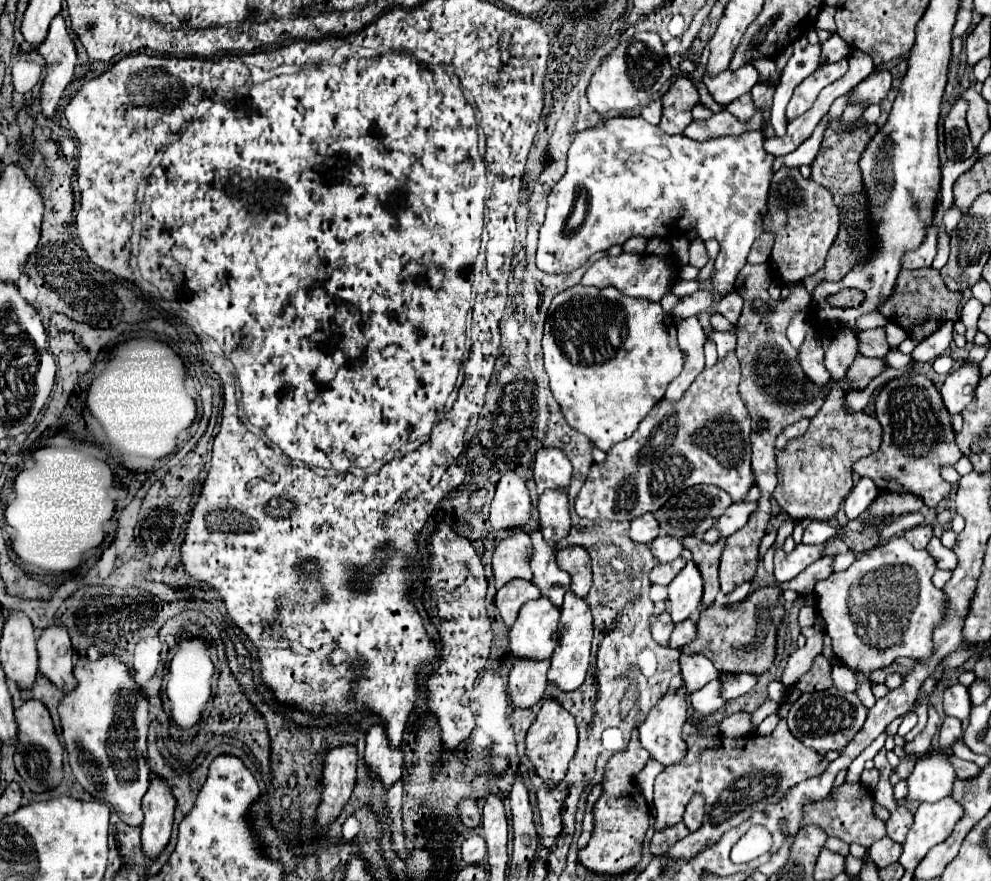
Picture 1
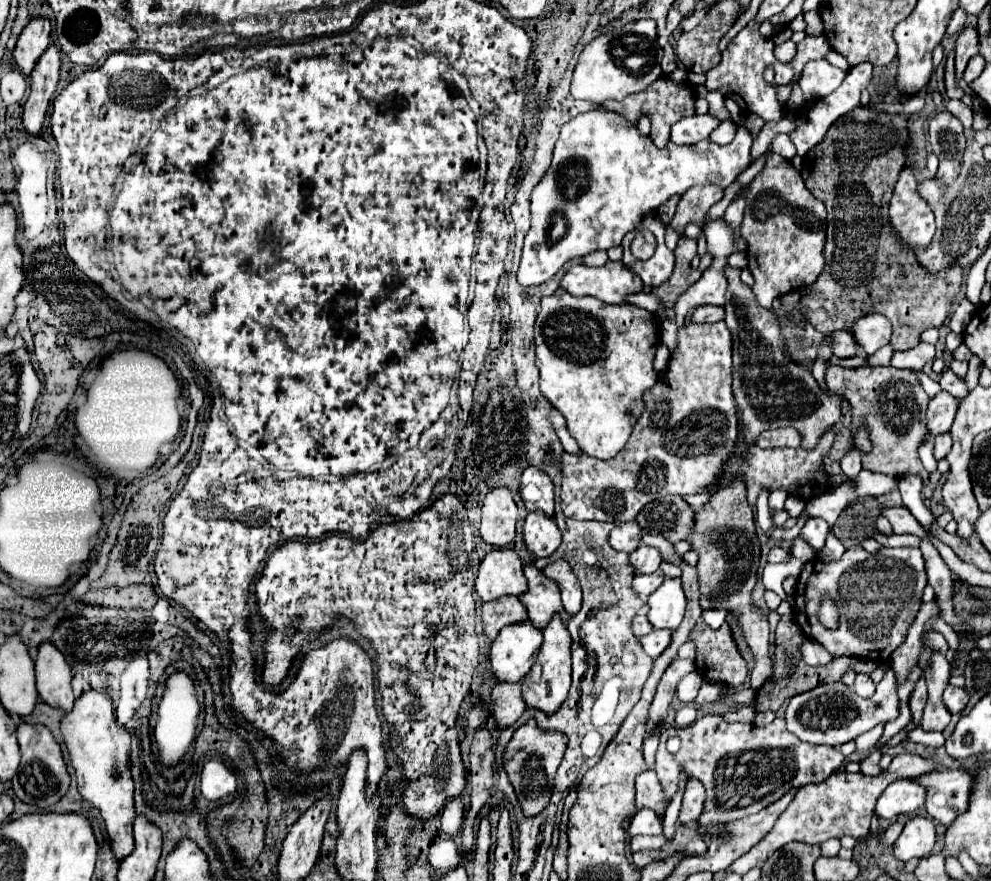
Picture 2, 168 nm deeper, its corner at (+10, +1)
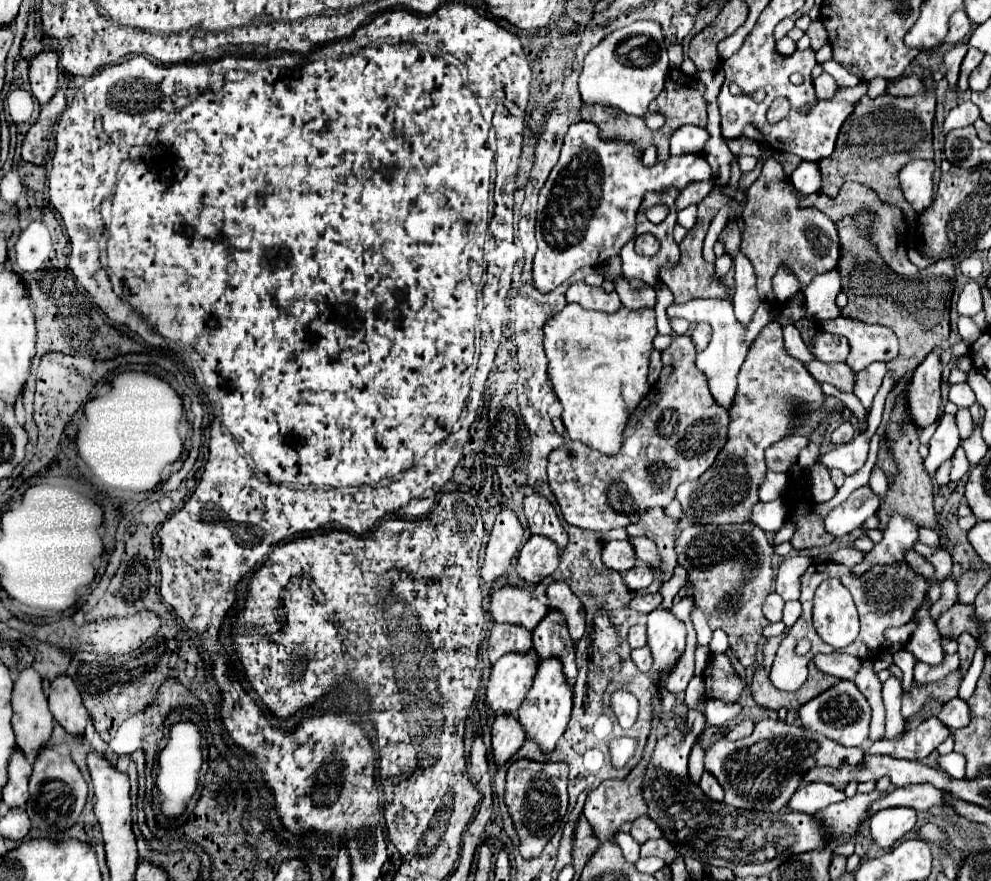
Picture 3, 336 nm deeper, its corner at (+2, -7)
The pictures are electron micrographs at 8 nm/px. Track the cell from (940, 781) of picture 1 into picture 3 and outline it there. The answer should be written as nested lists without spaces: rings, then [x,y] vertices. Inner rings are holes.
[[[894,807],[878,811],[870,817],[870,837],[880,849],[890,849],[896,841],[900,841],[916,823],[916,813],[908,807]]]

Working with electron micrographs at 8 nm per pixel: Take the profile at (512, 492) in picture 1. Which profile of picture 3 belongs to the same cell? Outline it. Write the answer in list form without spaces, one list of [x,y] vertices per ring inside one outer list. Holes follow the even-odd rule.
[[[510,509],[500,511],[494,529],[490,533],[490,541],[486,545],[486,557],[482,565],[484,583],[494,583],[506,573],[512,557],[520,549],[522,537],[524,537],[524,529],[518,517],[514,515],[514,511]]]

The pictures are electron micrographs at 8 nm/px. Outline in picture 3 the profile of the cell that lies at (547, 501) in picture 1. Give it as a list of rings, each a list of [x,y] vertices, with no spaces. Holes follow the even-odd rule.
[[[534,535],[524,543],[524,547],[518,555],[516,573],[526,583],[536,585],[544,577],[552,575],[556,571],[558,563],[560,563],[558,547],[552,541],[542,539],[540,535]]]

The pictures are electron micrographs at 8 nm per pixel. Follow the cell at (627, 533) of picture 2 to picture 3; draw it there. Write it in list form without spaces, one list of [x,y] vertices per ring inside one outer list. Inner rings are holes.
[[[610,541],[602,549],[602,563],[618,573],[624,573],[636,565],[636,555],[632,555],[632,545],[628,541]]]

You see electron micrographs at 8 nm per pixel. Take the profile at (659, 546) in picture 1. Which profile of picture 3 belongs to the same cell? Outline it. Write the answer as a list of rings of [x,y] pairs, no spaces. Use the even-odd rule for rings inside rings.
[[[638,565],[638,567],[632,567],[630,571],[626,571],[622,575],[622,579],[630,591],[640,591],[640,589],[646,589],[654,581],[654,571],[646,565]]]

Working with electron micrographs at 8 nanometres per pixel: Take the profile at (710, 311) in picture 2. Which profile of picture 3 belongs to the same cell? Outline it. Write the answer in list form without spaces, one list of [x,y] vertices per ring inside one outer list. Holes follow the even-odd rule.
[[[698,323],[696,329],[692,331],[692,341],[696,345],[696,351],[704,351],[708,347],[710,337],[712,337],[712,327],[708,327],[708,323]]]

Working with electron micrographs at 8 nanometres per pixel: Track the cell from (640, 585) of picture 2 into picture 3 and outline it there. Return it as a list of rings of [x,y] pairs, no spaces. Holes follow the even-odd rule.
[[[654,593],[654,595],[636,595],[632,601],[630,601],[630,607],[636,609],[638,613],[650,613],[654,609],[658,609],[662,603],[662,595],[660,593]]]

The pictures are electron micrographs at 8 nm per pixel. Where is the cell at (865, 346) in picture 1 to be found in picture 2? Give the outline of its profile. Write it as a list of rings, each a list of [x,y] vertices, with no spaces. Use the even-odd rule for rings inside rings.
[[[834,331],[834,355],[836,357],[854,357],[858,353],[858,343],[850,331]]]

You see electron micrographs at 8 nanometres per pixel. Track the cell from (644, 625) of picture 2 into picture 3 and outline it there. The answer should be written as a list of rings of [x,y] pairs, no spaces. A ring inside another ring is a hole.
[[[636,623],[630,633],[628,633],[628,643],[630,647],[644,647],[646,645],[646,635],[644,635],[644,623]]]

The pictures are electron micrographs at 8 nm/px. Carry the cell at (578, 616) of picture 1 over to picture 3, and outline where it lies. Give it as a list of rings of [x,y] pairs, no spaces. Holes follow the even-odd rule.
[[[556,659],[542,661],[538,665],[534,685],[530,687],[518,711],[518,721],[526,733],[526,739],[536,741],[544,753],[554,751],[558,739],[566,731],[566,725],[570,721],[570,711],[572,711],[572,693],[568,691],[568,683],[564,683],[564,675],[560,675],[560,663],[556,663]]]

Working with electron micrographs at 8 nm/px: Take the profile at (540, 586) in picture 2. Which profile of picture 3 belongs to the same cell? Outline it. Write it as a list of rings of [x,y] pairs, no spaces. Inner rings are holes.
[[[550,611],[548,619],[544,619],[544,623],[540,623],[540,627],[536,627],[532,641],[534,641],[536,653],[540,655],[542,661],[558,659],[562,663],[566,681],[568,681],[570,689],[574,689],[578,667],[574,661],[574,643],[568,635],[564,617],[556,615],[556,611]]]

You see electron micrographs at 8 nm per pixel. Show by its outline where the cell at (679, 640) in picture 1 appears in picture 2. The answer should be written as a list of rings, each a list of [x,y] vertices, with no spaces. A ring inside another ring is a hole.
[[[654,629],[650,635],[642,637],[642,647],[650,657],[658,657],[664,653],[664,649],[672,641],[672,631],[670,629]]]

